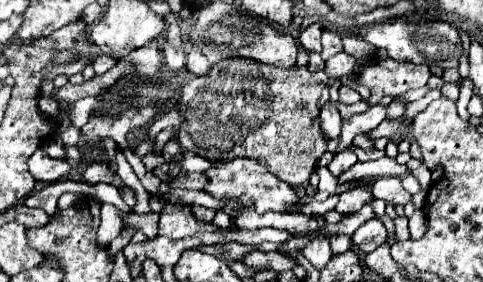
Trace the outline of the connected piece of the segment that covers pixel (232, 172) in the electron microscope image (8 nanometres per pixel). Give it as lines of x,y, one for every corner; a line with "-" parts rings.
228,158
228,160
218,160
210,170
204,172
204,176
208,178
208,184
204,186
204,192
208,192
210,196
222,200
222,202
232,202
234,206
224,206
220,204
218,210
212,208
204,208
198,204
192,204
192,214
198,222
212,222
212,218
216,216
216,212
226,212
230,218
236,218
236,214
246,208
252,206
258,214
264,214
268,210
284,210
286,202
296,202
298,194
292,190
290,184
278,180
274,174
270,174
266,170
266,166
260,166
256,160
246,160
246,158

